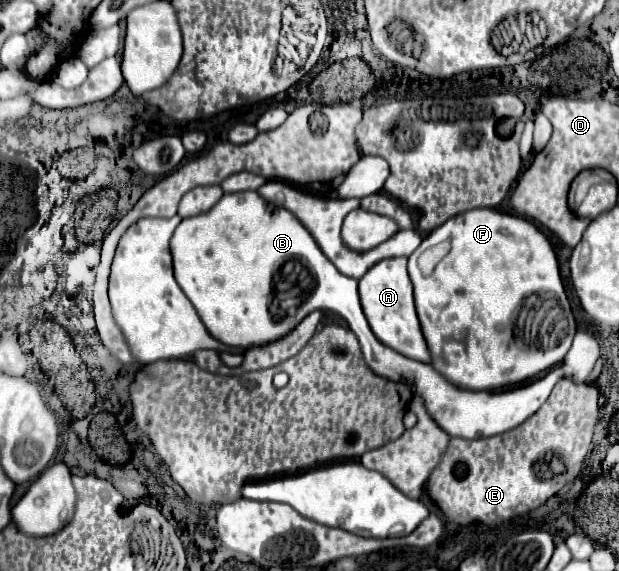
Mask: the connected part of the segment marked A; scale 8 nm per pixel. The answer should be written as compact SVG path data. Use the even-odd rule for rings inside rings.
M388 258L372 266L358 282L360 302L362 302L362 310L368 318L372 332L382 344L390 346L402 356L408 356L420 362L430 362L430 354L428 354L426 342L422 340L420 322L414 310L412 282L410 282L406 264L408 264L408 258Z

